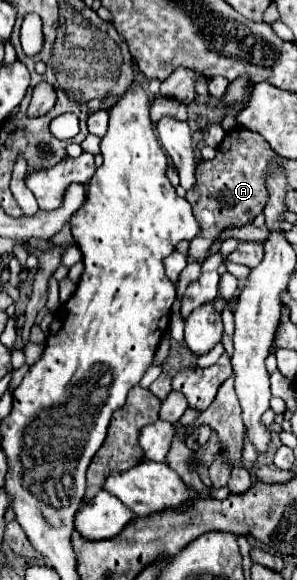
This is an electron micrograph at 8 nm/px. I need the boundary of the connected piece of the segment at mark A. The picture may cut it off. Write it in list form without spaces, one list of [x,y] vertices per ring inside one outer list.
[[[240,128],[238,134],[240,138],[234,138],[234,130],[226,134],[222,144],[218,146],[214,160],[198,162],[196,188],[188,190],[186,194],[186,200],[192,204],[192,212],[200,224],[200,236],[190,242],[188,256],[200,264],[204,262],[204,258],[208,258],[210,246],[226,226],[250,224],[264,210],[268,198],[264,176],[268,162],[274,158],[274,152],[258,132]]]

